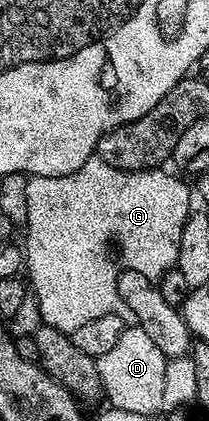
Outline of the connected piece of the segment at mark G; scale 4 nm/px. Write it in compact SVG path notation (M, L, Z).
M96 155L69 176L28 176L25 199L28 200L29 212L23 250L25 271L29 273L28 282L40 309L42 324L70 335L77 331L77 327L101 319L101 315L117 315L125 323L132 320L129 307L125 307L117 291L121 269L111 258L111 241L119 248L123 269L159 279L178 266L181 231L193 212L193 206L186 185L167 171L157 168L145 172L123 172Z

